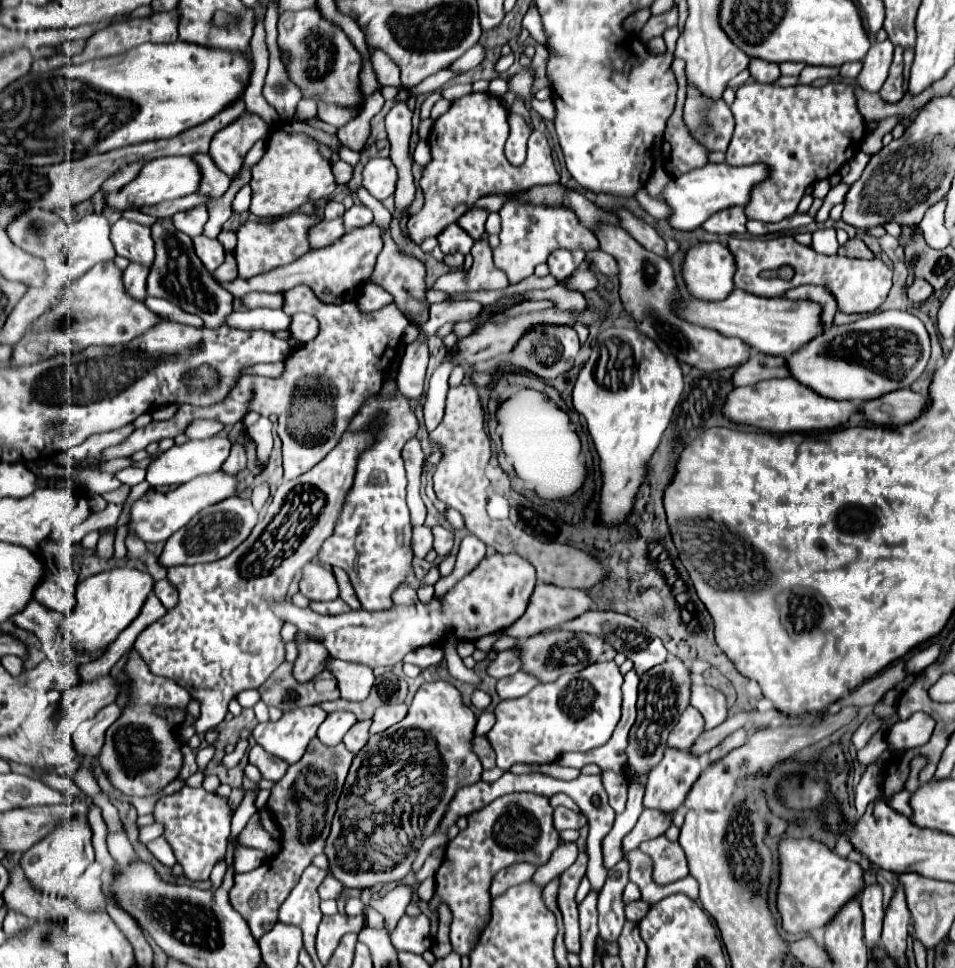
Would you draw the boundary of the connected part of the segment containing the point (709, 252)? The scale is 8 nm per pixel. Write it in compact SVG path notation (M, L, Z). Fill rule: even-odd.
M697 243L683 259L681 275L697 299L725 299L733 289L733 255L721 243Z

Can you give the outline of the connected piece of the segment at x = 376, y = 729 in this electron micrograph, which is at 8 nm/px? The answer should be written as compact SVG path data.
M399 703L399 705L389 705L389 707L379 707L373 715L373 725L371 725L371 733L381 733L385 729L389 729L391 725L395 725L397 721L401 721L407 715L407 705Z

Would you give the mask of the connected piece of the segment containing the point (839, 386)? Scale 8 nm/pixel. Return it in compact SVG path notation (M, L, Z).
M883 311L869 317L863 317L855 323L847 325L829 325L823 329L821 335L813 337L805 347L799 351L785 355L785 365L789 369L789 377L799 381L801 385L813 389L815 393L829 397L829 399L841 399L841 401L867 401L877 399L889 391L909 387L919 375L923 373L927 361L929 361L929 335L923 327L923 323L907 313L907 311Z

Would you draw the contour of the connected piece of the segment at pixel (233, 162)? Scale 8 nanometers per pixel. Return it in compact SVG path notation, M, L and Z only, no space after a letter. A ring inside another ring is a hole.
M245 113L213 135L209 155L221 171L233 177L241 169L247 151L255 145L255 141L267 135L267 131L267 123L259 115Z

